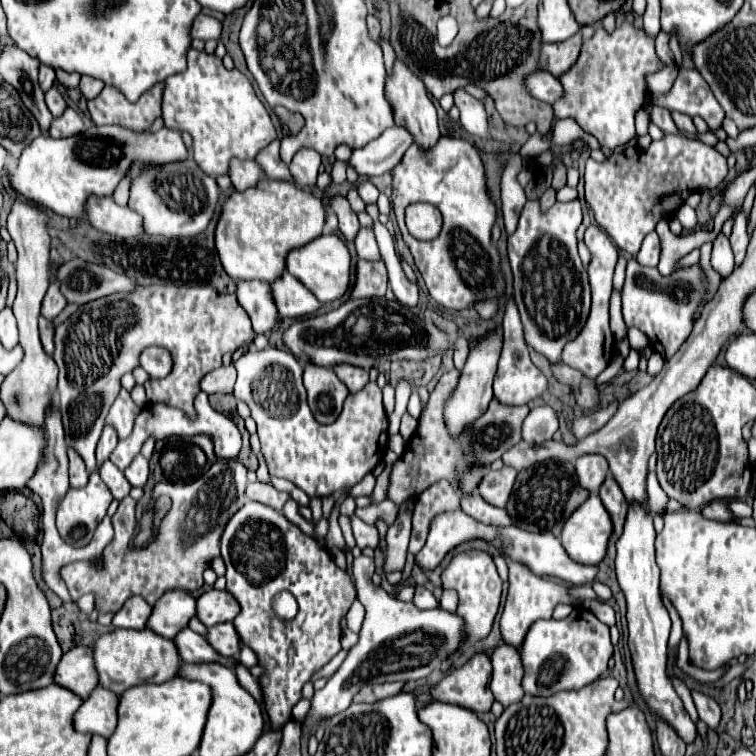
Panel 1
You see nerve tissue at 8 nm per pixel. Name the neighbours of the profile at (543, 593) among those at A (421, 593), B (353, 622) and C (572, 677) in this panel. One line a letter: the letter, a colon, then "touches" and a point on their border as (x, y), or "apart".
A: apart
B: apart
C: touches (530, 627)

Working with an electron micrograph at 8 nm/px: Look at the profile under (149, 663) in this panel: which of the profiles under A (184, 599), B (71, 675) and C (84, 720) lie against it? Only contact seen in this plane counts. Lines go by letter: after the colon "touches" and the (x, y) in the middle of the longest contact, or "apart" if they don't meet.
A: touches (157, 633)
B: touches (94, 665)
C: touches (107, 689)

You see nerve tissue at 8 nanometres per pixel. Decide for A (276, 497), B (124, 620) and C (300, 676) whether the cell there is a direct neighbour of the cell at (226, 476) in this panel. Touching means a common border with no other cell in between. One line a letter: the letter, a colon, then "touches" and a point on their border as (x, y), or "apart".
A: touches (244, 492)
B: touches (135, 596)
C: touches (226, 524)

